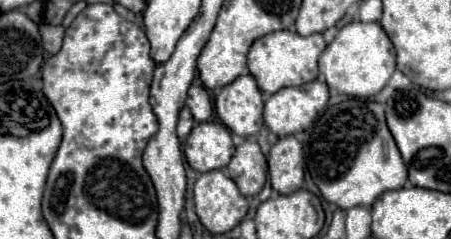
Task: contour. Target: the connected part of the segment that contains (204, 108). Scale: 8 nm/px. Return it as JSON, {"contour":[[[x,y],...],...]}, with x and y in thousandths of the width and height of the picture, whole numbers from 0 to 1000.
{"contour":[[[424,356],[419,364],[419,406],[415,406],[415,439],[432,490],[437,515],[459,506],[472,481],[472,448],[468,448],[468,414],[455,381],[455,364],[446,356]]]}

